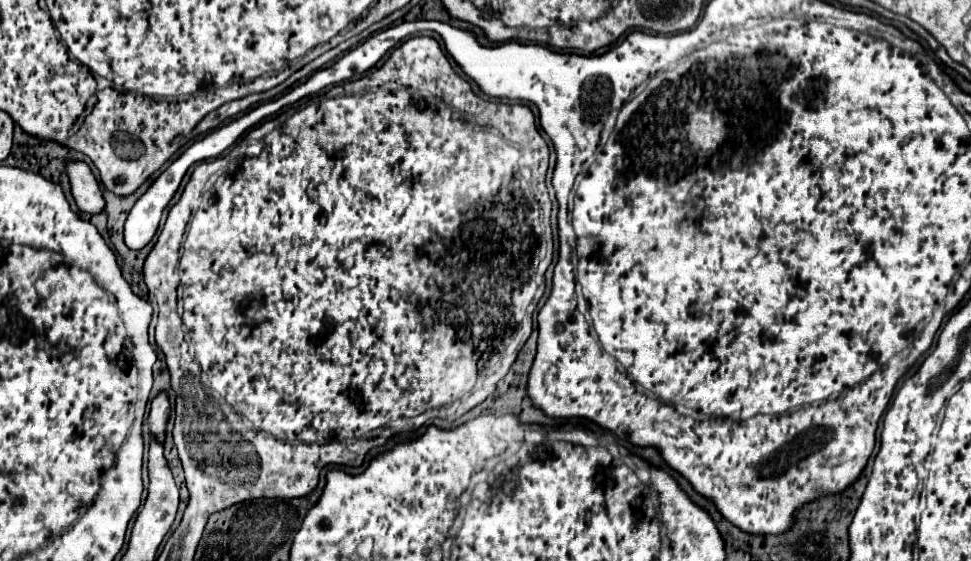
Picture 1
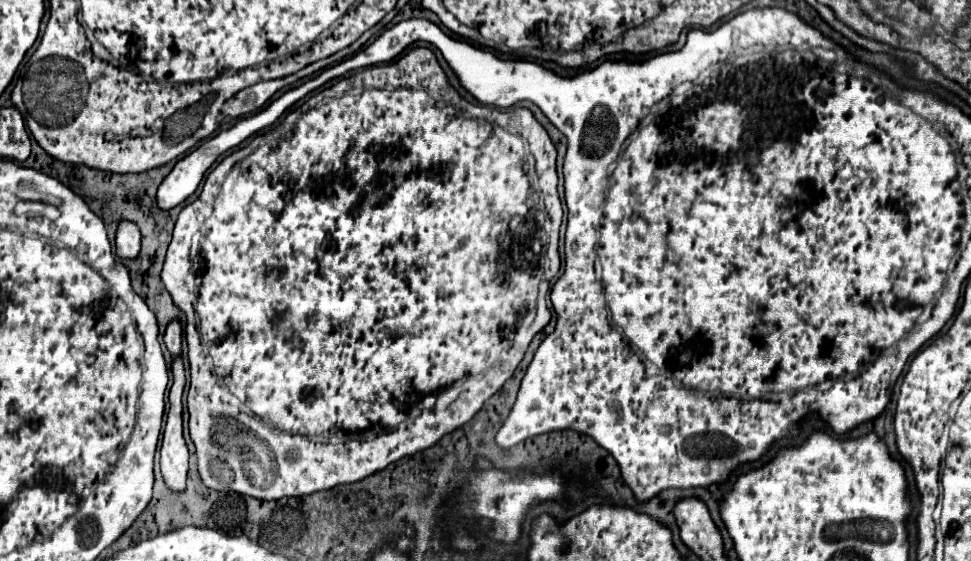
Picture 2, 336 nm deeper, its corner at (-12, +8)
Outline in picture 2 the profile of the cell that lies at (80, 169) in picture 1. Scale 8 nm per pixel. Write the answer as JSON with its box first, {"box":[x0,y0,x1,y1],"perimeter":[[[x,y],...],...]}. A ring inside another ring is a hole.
{"box":[116,222,140,260],"perimeter":[[[122,222],[116,234],[116,254],[122,260],[134,260],[140,254],[140,230],[132,222]]]}

